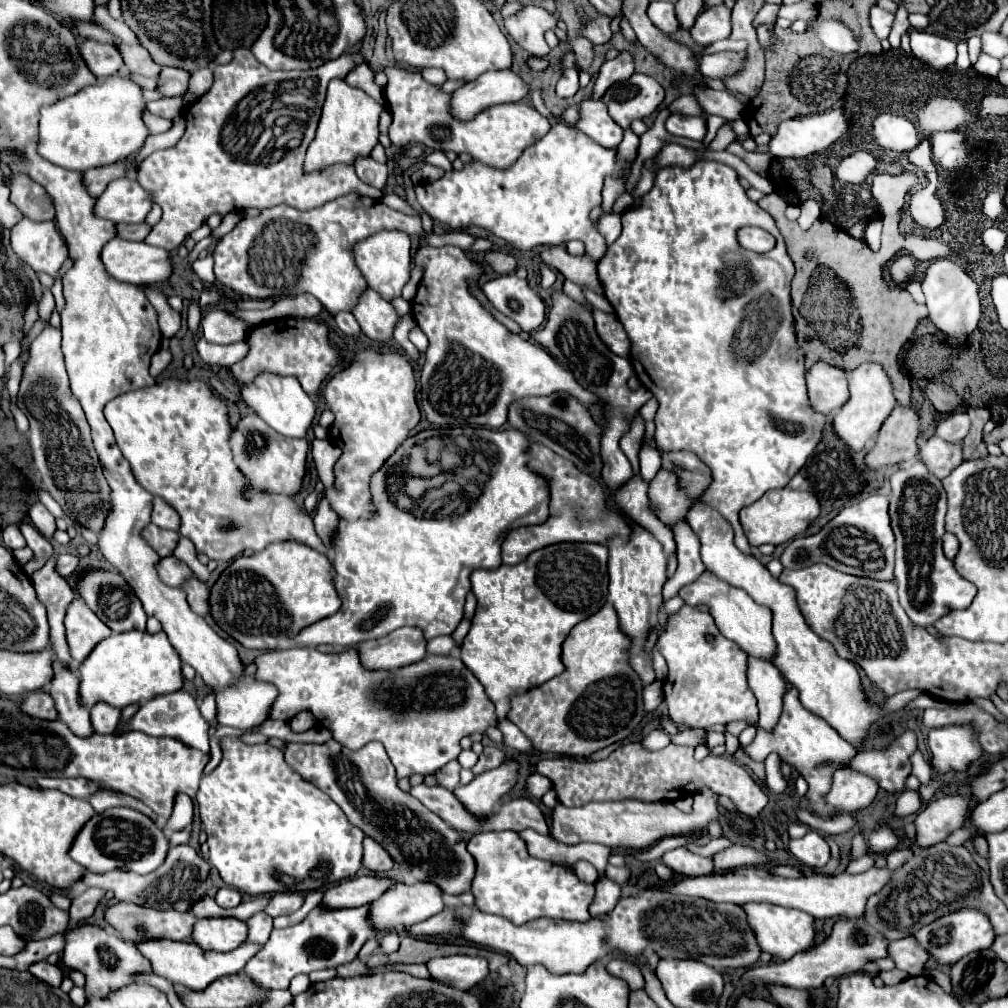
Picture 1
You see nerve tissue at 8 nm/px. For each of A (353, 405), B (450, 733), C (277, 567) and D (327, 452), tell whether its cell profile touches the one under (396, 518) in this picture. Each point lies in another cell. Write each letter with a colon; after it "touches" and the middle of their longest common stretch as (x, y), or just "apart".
A: touches (369, 490)
B: touches (304, 646)
C: touches (330, 614)
D: apart

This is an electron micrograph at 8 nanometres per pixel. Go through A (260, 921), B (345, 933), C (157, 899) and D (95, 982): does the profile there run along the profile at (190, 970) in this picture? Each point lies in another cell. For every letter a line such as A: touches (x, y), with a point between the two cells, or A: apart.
A: touches (253, 943)
B: touches (252, 956)
C: apart
D: touches (144, 956)

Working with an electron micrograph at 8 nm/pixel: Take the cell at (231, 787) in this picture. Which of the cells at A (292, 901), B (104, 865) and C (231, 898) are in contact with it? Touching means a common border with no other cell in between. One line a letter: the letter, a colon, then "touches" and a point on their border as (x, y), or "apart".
A: touches (289, 891)
B: apart
C: touches (233, 886)

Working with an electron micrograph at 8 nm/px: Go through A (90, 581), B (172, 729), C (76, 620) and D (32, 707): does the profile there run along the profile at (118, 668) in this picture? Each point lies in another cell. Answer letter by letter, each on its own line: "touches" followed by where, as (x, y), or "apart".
A: touches (129, 631)
B: touches (160, 695)
C: touches (93, 648)
D: apart

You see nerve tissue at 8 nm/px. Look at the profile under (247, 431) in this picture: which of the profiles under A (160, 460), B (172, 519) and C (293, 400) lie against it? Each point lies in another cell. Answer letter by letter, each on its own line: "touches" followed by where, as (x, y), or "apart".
A: touches (247, 476)
B: apart
C: touches (273, 428)

